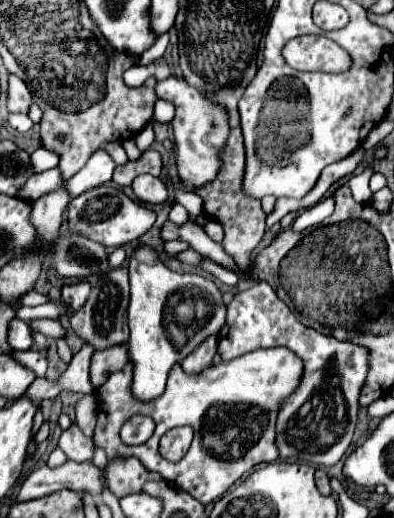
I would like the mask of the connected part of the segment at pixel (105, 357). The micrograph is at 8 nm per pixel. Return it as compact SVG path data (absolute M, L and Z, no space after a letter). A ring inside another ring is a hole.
M126 343L122 347L108 347L106 351L96 351L92 355L92 365L90 365L90 379L92 385L100 387L110 373L122 369L128 363L126 359Z

